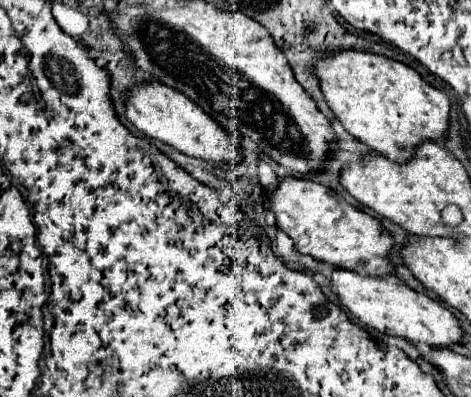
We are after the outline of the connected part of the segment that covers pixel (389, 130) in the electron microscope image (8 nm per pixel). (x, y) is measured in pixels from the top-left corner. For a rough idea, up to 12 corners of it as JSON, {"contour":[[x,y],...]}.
{"contour":[[344,50],[324,98],[370,150],[406,164],[446,140],[450,98],[412,68]]}

